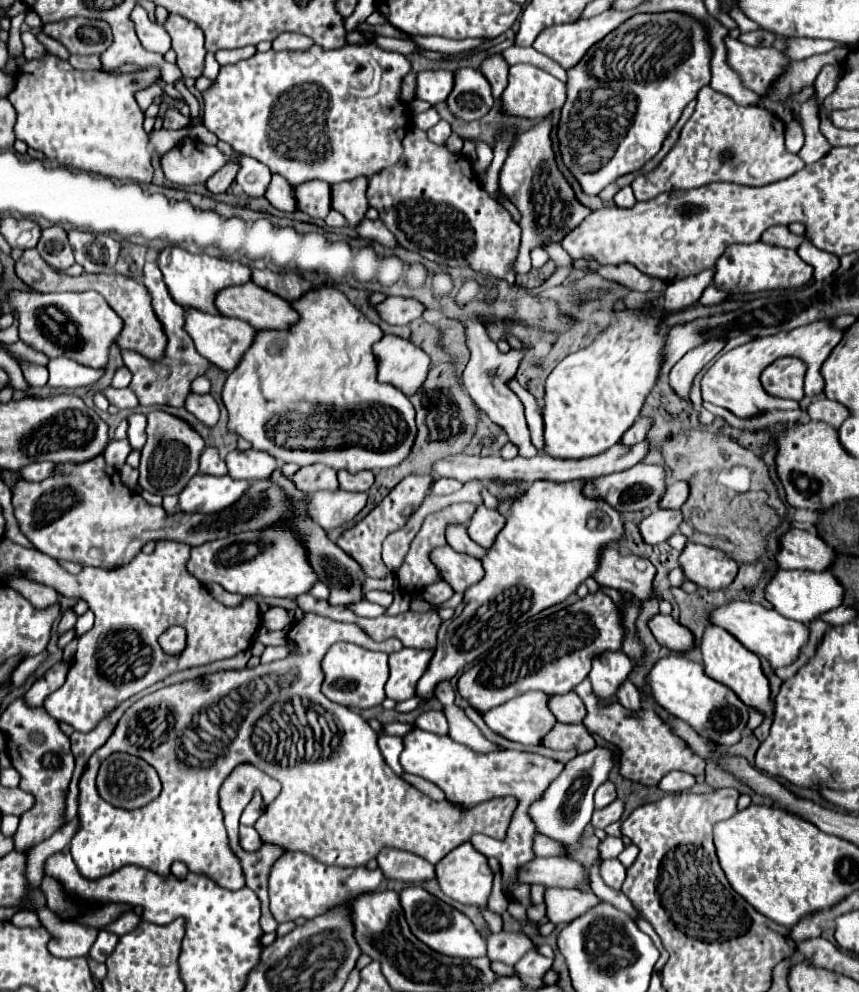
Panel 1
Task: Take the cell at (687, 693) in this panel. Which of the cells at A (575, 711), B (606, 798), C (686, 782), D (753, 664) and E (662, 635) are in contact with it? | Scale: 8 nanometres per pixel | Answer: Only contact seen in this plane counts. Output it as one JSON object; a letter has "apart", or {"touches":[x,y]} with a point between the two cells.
{"A":"apart","B":"apart","C":"apart","D":{"touches":[723,684]},"E":{"touches":[683,654]}}

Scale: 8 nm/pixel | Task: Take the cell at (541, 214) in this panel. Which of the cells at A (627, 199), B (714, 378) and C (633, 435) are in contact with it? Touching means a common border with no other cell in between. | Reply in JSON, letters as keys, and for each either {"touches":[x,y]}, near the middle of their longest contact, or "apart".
{"A":"apart","B":"apart","C":"apart"}

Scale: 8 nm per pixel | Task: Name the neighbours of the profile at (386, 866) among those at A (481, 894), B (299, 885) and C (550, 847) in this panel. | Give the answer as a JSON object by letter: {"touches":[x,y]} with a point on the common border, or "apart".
{"A":{"touches":[435,872]},"B":{"touches":[382,872]},"C":"apart"}

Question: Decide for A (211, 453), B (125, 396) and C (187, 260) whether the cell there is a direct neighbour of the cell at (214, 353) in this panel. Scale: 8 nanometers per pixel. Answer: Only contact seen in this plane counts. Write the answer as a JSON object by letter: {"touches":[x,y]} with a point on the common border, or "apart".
{"A":"apart","B":"apart","C":{"touches":[203,311]}}

